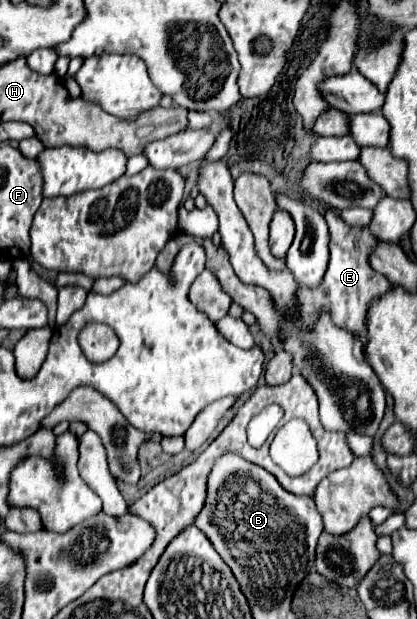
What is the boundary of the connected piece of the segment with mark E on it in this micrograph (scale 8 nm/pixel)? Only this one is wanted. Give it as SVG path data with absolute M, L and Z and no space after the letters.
M337 212L325 214L325 220L327 220L327 226L329 226L329 234L331 234L329 268L327 268L323 282L317 288L311 288L311 290L299 288L297 290L297 298L301 302L303 324L309 328L315 322L319 308L327 308L337 326L353 330L359 336L359 340L365 342L367 306L375 296L381 296L383 292L387 292L391 288L389 280L383 274L375 272L367 262L367 256L373 252L377 238L373 238L369 230L353 230L351 226L345 226L343 220L337 216Z

